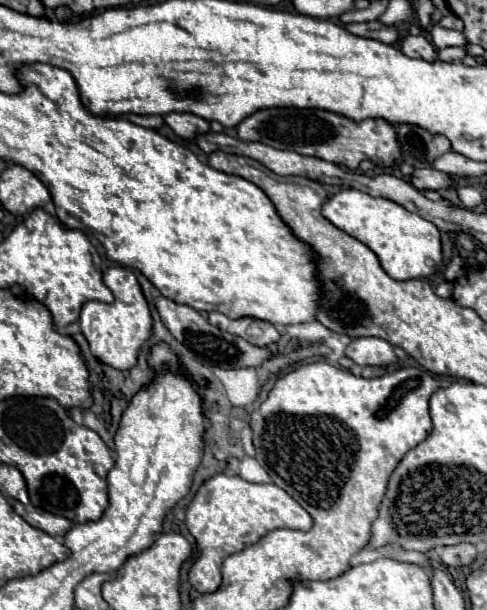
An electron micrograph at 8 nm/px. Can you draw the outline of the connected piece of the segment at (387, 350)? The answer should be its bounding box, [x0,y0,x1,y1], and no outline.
[346,337,400,367]

